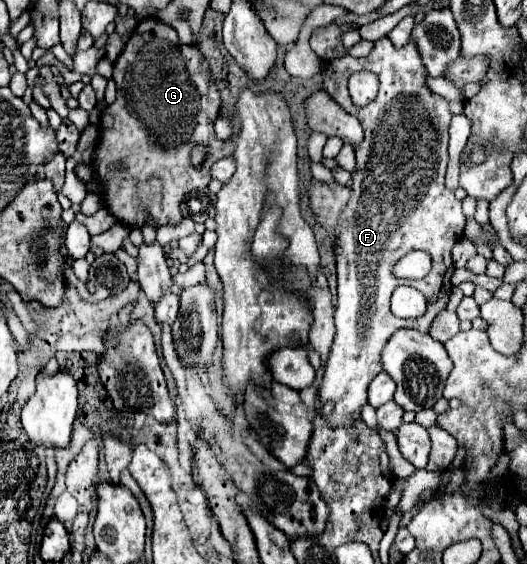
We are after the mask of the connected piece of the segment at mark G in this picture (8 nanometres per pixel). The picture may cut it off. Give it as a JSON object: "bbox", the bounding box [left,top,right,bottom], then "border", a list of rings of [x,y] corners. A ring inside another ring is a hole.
{"bbox":[95,17,233,227],"border":[[[155,17],[143,19],[133,29],[129,41],[125,43],[123,53],[115,61],[113,81],[117,83],[117,101],[103,111],[101,117],[101,139],[95,149],[95,177],[103,183],[103,199],[107,209],[129,227],[145,225],[147,219],[157,227],[175,225],[183,219],[179,205],[183,195],[187,195],[195,185],[209,185],[211,171],[209,165],[233,153],[233,145],[229,141],[221,141],[215,137],[215,119],[221,107],[221,95],[217,91],[215,79],[211,77],[211,69],[207,59],[199,53],[197,47],[179,43],[177,31]],[[195,143],[205,143],[211,149],[211,155],[205,161],[203,171],[195,171],[189,163],[191,149]],[[113,163],[125,163],[125,175],[109,175],[109,167]],[[131,189],[137,189],[137,201],[131,203]]]}

